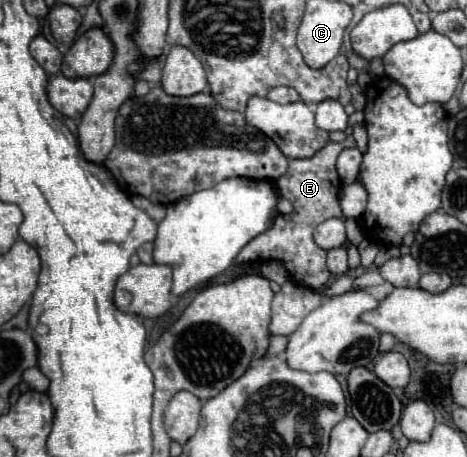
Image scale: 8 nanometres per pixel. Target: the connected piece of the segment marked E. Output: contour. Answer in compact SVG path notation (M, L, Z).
M348 136L344 142L328 142L328 146L324 146L324 150L320 150L312 158L290 160L288 172L276 180L276 186L280 196L292 202L294 212L278 214L274 218L274 224L266 232L258 234L252 242L248 242L248 246L244 246L244 250L240 250L236 262L278 260L288 270L292 282L312 290L324 288L330 280L330 270L326 266L326 252L320 250L320 246L316 246L312 232L320 222L328 220L330 216L338 216L338 218L342 216L342 210L338 204L338 192L342 182L336 172L336 158L342 150L354 148L354 146L356 146L354 136Z

